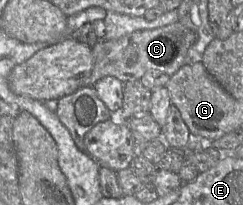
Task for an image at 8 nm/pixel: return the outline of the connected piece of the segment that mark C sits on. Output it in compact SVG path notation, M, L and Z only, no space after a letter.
M179 21L155 29L135 31L119 39L100 39L92 47L93 69L85 86L94 86L106 76L115 77L123 83L139 80L149 70L161 71L171 76L185 64L187 51L195 42L196 33Z

